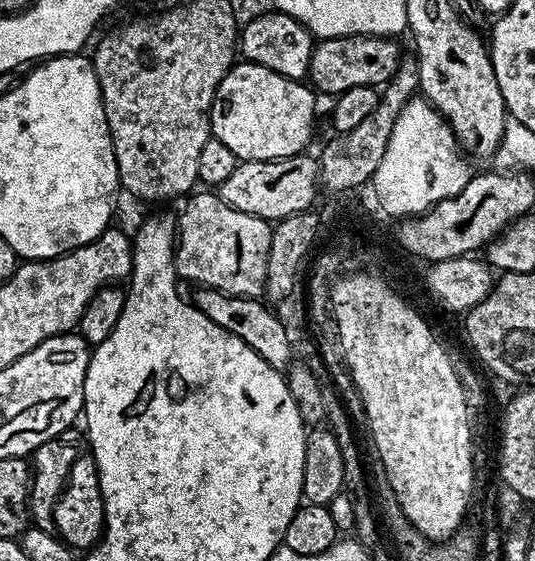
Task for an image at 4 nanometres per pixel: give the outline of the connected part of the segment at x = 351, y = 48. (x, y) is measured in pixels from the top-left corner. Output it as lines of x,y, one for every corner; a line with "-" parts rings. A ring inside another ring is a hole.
329,35
320,38
311,48
311,60
309,61
309,83
316,92
324,91
328,97
340,95
345,89
354,87
373,87
387,83
397,73
398,63
401,58
401,50
394,38
381,35

